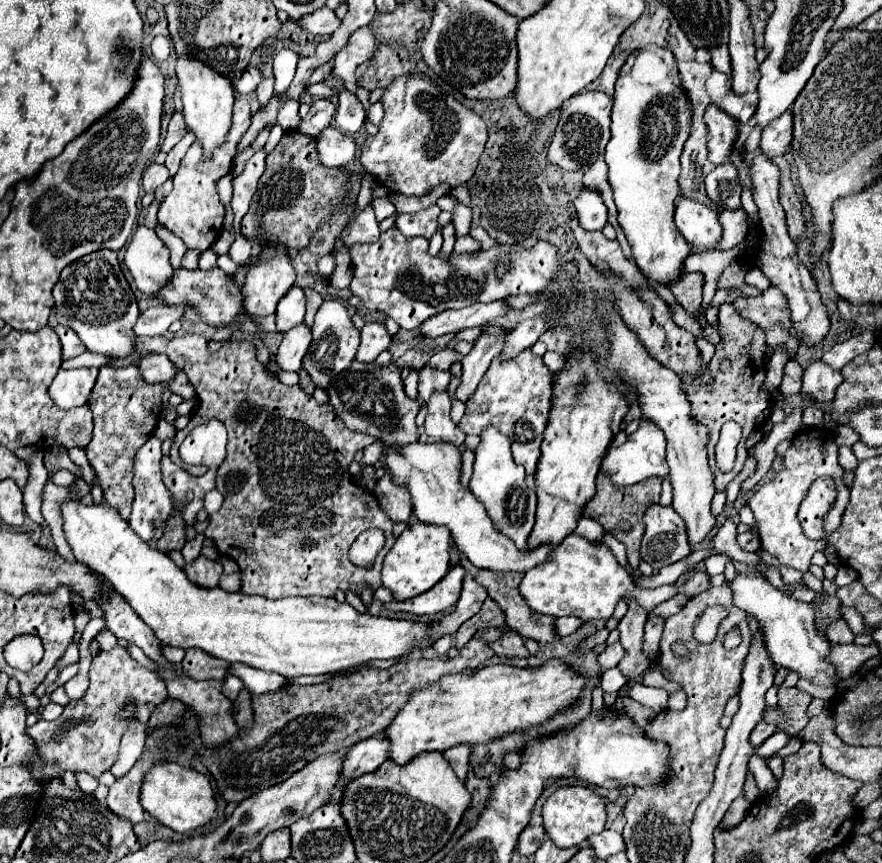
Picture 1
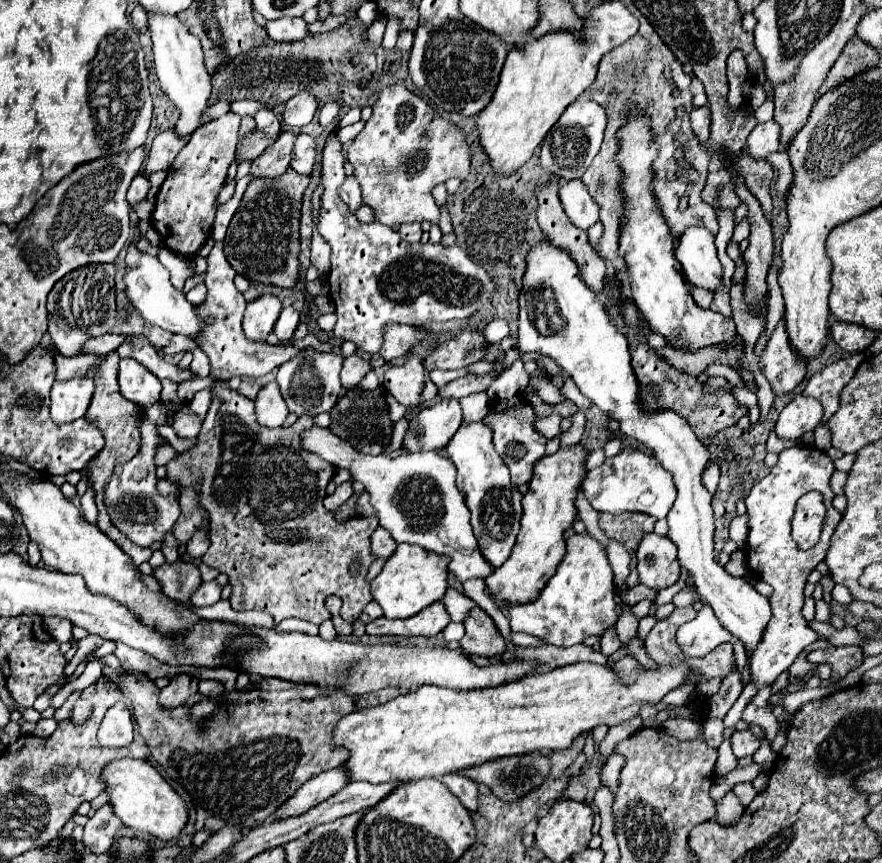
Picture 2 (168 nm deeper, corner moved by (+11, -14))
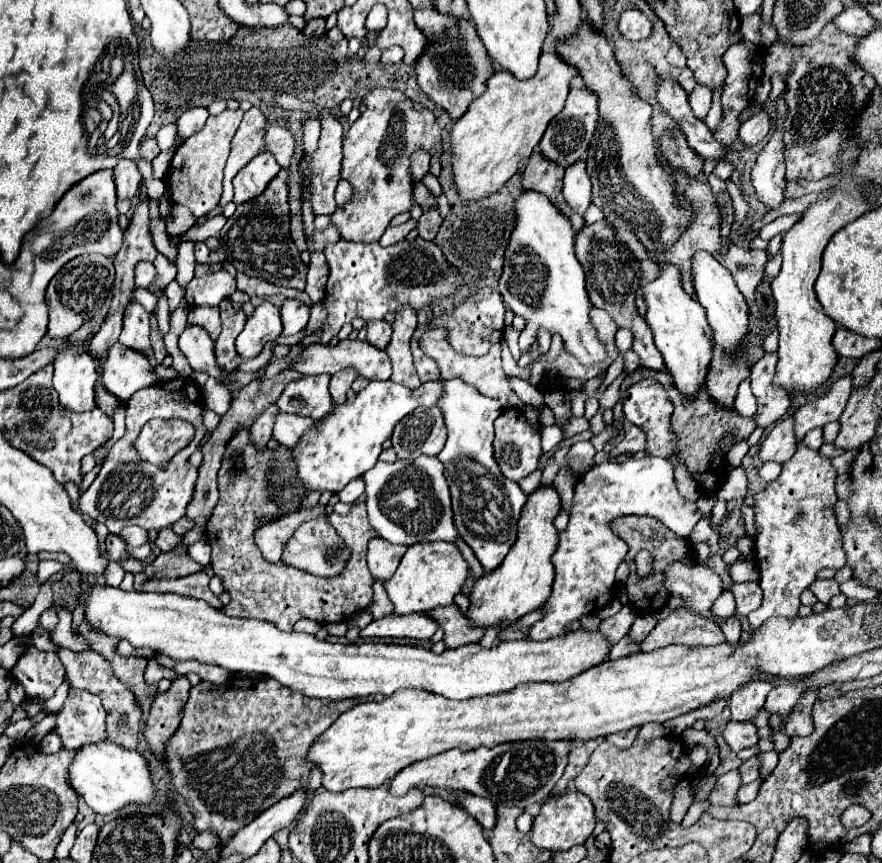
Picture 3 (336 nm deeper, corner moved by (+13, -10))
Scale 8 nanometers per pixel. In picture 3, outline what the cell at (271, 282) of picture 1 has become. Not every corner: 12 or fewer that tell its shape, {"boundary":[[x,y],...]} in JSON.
{"boundary":[[265,301],[247,319],[235,345],[257,357],[281,335],[281,313]]}

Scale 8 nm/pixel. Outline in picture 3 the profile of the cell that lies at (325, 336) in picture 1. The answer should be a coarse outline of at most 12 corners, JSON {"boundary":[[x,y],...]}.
{"boundary":[[305,375],[277,399],[283,413],[317,421],[333,407],[329,375]]}

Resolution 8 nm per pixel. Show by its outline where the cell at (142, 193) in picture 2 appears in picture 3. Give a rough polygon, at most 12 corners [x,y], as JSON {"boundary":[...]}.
{"boundary":[[135,161],[113,167],[117,199],[137,195],[143,177]]}

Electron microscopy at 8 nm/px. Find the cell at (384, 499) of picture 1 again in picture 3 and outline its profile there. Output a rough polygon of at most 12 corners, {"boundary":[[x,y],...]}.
{"boundary":[[371,539],[367,563],[373,579],[391,579],[407,547]]}

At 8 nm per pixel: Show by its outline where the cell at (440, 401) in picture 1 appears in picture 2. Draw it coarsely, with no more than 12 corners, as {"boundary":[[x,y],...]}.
{"boundary":[[409,353],[403,367],[385,373],[383,387],[407,407],[421,411],[425,369]]}

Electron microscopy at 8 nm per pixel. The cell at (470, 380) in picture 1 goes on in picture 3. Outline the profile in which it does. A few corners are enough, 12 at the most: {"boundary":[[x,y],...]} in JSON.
{"boundary":[[417,407],[393,431],[399,459],[437,455],[447,439],[439,407]]}

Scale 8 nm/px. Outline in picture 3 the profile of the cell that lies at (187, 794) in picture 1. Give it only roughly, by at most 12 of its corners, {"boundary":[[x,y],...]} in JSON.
{"boundary":[[87,743],[69,785],[101,815],[149,807],[147,761],[115,743]]}

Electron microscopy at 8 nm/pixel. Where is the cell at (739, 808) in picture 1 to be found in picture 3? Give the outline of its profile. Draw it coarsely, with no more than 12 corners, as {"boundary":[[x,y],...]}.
{"boundary":[[739,769],[717,779],[709,795],[711,805],[737,803],[741,787]]}

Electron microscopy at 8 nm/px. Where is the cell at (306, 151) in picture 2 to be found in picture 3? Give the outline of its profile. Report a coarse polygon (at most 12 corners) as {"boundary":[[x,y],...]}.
{"boundary":[[277,123],[265,125],[261,153],[275,155],[285,169],[291,163],[295,139]]}

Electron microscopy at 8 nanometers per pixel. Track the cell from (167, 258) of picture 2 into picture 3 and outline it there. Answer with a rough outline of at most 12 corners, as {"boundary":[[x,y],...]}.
{"boundary":[[177,281],[165,287],[169,313],[173,313],[183,301],[183,289]]}

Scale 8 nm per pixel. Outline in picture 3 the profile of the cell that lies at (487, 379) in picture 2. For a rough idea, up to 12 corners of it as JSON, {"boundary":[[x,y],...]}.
{"boundary":[[371,381],[293,449],[307,491],[361,477],[443,381]]}

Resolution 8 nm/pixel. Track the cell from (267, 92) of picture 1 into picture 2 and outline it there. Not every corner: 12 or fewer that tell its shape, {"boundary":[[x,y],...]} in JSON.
{"boundary":[[228,178],[217,198],[216,209],[235,192],[236,181]]}

